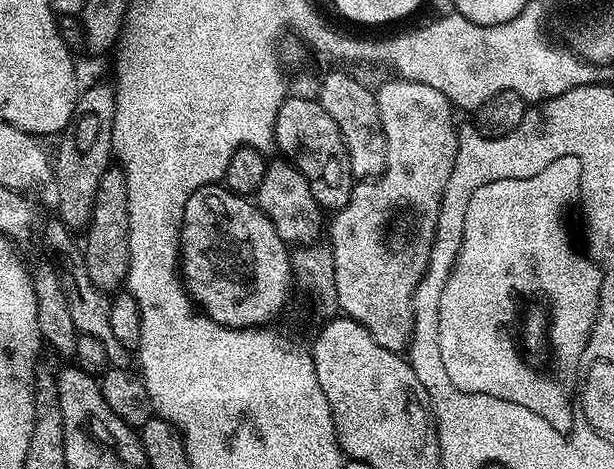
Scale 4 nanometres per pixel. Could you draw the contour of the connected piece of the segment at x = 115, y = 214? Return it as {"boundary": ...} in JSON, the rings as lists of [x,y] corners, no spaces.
{"boundary":[[[110,166],[98,184],[91,220],[84,236],[86,242],[83,241],[82,249],[90,278],[105,292],[117,291],[127,281],[130,266],[129,190],[125,174],[118,166]]]}

